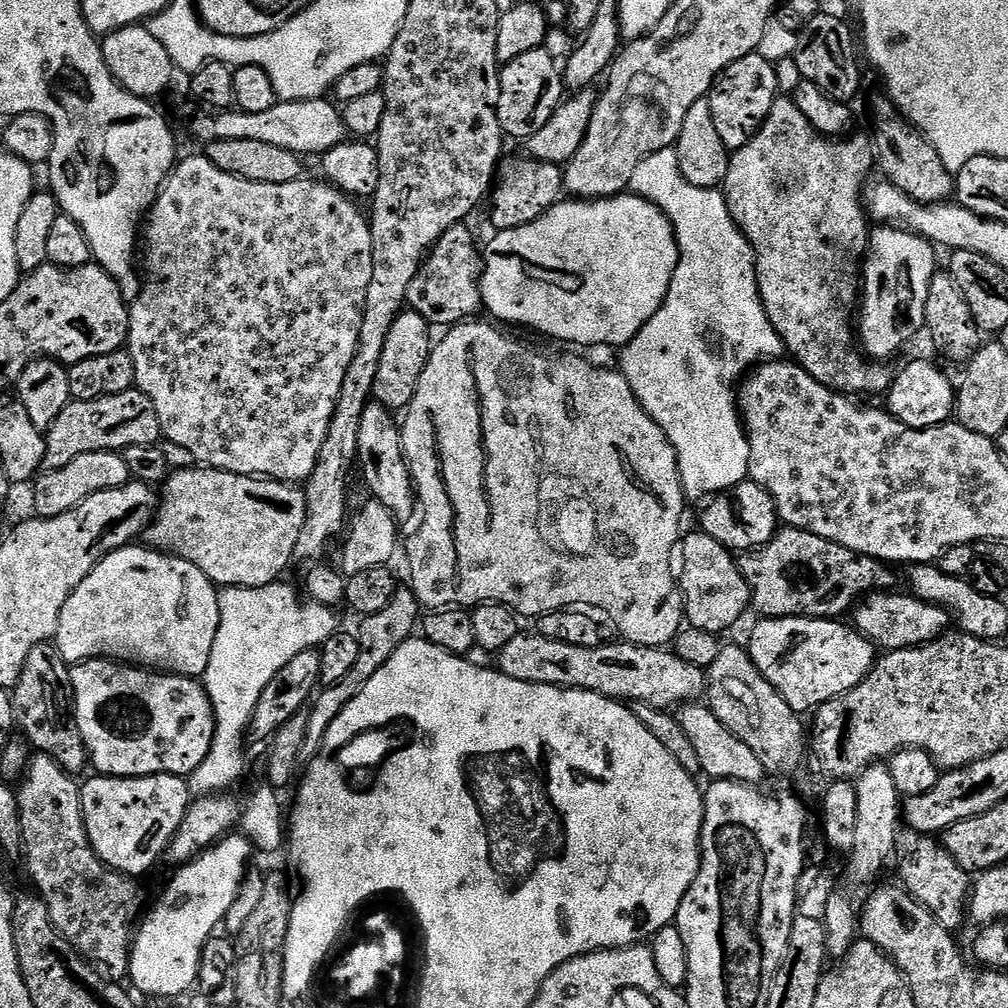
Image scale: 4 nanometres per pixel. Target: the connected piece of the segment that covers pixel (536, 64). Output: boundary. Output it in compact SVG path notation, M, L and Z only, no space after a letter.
M547 47L526 50L518 58L507 61L500 70L500 97L498 98L498 118L505 137L512 136L526 142L555 114L566 96L564 74L561 65L556 65L557 57Z

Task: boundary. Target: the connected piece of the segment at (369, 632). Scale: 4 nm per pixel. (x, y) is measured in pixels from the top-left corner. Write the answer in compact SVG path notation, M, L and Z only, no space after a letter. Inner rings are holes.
M400 586L397 587L390 606L385 606L384 609L363 617L359 621L361 624L360 632L358 631L360 641L358 662L354 662L354 670L350 670L350 674L346 674L346 678L342 678L342 682L327 685L311 701L303 757L311 758L321 755L326 730L330 730L330 722L334 722L334 718L338 718L338 714L342 714L344 707L360 693L362 686L366 686L366 682L370 682L370 678L374 678L374 674L378 674L378 670L382 670L382 666L386 666L386 662L390 662L390 654L394 654L394 650L398 650L398 646L402 646L402 642L413 639L415 632L412 631L415 628L417 631L421 620L422 605L420 599L411 587Z

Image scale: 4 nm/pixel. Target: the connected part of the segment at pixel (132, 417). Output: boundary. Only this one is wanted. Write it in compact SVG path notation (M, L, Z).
M133 390L106 398L72 400L47 428L46 439L48 452L44 456L44 468L53 472L82 454L120 452L130 446L159 445L162 433L154 402L150 402L145 392Z

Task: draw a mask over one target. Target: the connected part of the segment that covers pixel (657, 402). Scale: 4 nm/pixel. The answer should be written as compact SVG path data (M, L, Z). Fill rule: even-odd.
M675 147L645 158L638 166L636 179L630 188L643 200L657 204L672 221L672 229L676 231L676 241L680 247L680 265L674 270L670 290L658 314L654 314L654 318L650 318L650 322L638 330L629 344L623 345L621 352L624 353L620 356L618 368L630 382L632 392L639 398L641 406L654 418L654 422L658 422L674 446L685 493L689 497L708 498L749 479L748 433L744 430L738 411L738 396L734 385L761 362L783 357L786 349L764 308L757 276L756 252L752 249L751 241L744 236L743 229L736 224L728 197L723 191L691 184L680 169Z

